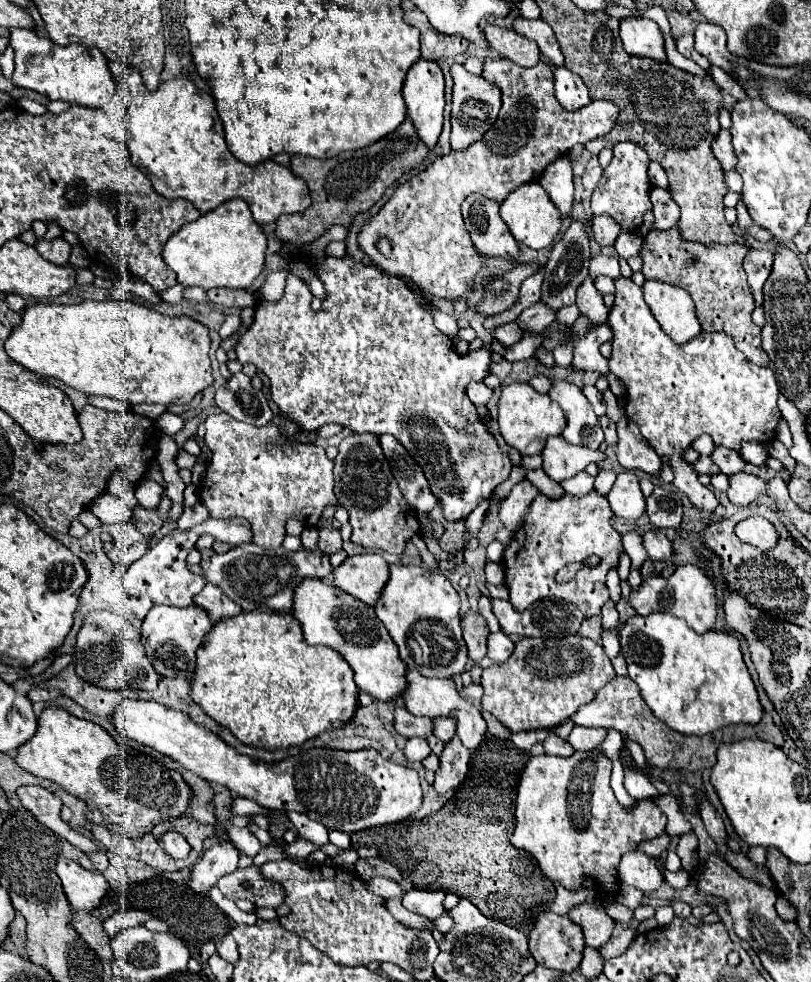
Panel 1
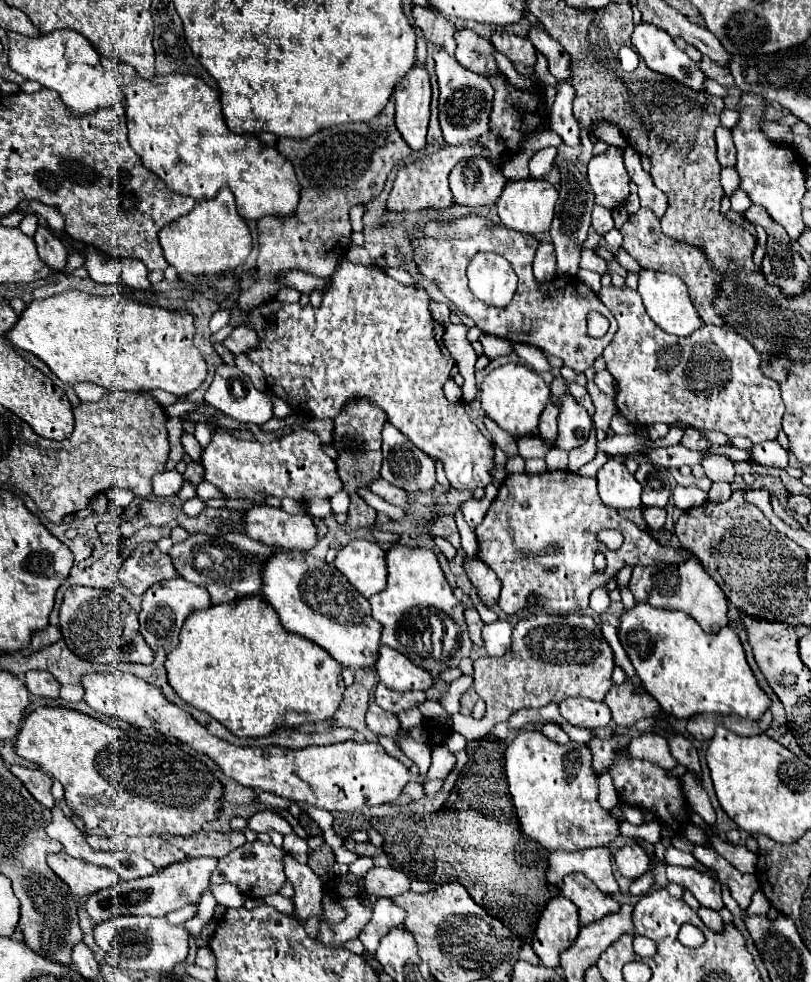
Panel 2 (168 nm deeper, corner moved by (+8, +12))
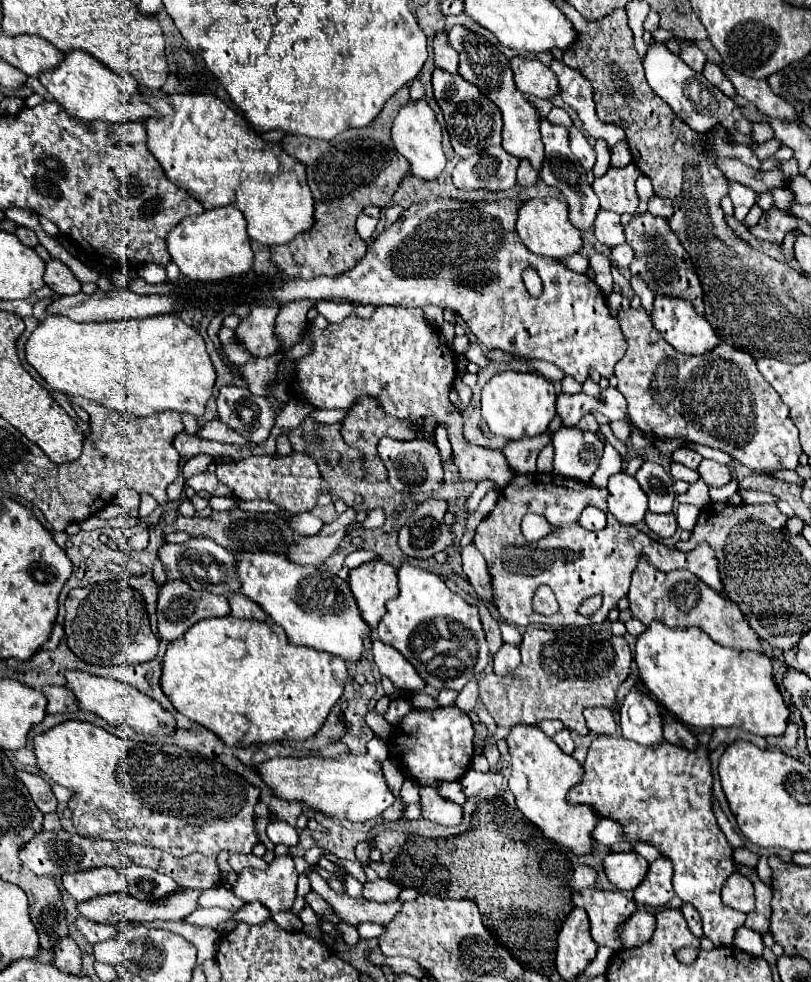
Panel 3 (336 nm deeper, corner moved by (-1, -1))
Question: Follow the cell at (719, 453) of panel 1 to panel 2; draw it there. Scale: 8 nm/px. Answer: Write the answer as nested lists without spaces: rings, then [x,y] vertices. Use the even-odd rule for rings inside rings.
[[[690,429],[690,431],[684,433],[684,437],[680,439],[680,445],[686,447],[686,449],[690,449],[690,451],[704,451],[706,447],[710,447],[710,443],[704,437],[700,437],[700,433],[694,431],[694,429]]]

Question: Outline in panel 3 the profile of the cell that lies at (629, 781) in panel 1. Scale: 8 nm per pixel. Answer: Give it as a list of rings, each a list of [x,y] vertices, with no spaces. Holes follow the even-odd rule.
[[[595,736],[583,764],[585,780],[571,790],[569,802],[589,804],[601,816],[619,822],[629,842],[643,840],[659,848],[659,852],[673,862],[673,868],[675,868],[673,888],[677,896],[699,910],[705,936],[715,946],[731,946],[735,930],[743,926],[747,916],[721,902],[721,888],[725,880],[729,878],[729,874],[733,874],[735,860],[731,856],[733,848],[727,844],[725,834],[719,830],[717,820],[713,816],[713,776],[707,754],[709,752],[705,746],[699,746],[695,752],[689,752],[685,748],[671,746],[669,742],[663,742],[657,748],[649,748],[619,736]]]

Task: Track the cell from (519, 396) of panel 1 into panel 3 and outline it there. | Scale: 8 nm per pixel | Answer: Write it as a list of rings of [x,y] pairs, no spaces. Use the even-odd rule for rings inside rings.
[[[499,372],[493,376],[481,394],[481,414],[493,434],[507,440],[535,438],[543,434],[555,416],[555,386],[535,372]]]

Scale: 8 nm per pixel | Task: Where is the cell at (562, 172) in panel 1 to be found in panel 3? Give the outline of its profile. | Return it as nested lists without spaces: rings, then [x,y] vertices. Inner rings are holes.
[[[453,26],[449,30],[449,42],[459,52],[459,74],[467,82],[475,84],[483,94],[487,94],[487,98],[491,98],[499,106],[503,114],[503,148],[509,154],[515,154],[517,158],[527,158],[531,166],[535,168],[535,172],[541,174],[545,152],[543,152],[543,142],[539,134],[539,114],[517,90],[513,80],[513,70],[505,54],[501,54],[489,40],[485,40],[483,36],[463,26]]]

